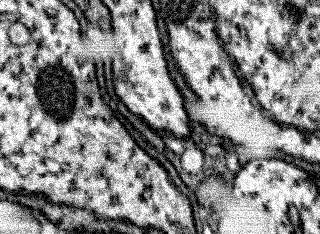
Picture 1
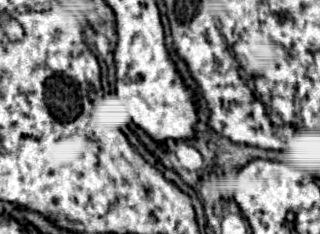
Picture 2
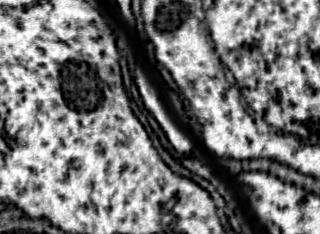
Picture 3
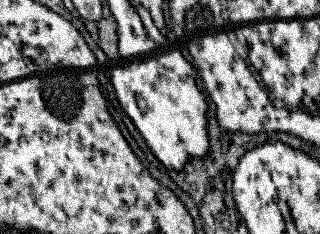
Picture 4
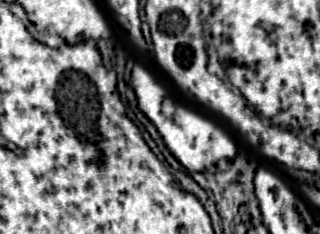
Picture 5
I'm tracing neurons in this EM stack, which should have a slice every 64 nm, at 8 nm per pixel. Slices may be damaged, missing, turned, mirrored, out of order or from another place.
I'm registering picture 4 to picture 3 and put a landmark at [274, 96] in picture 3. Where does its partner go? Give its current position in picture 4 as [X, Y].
[286, 80]

